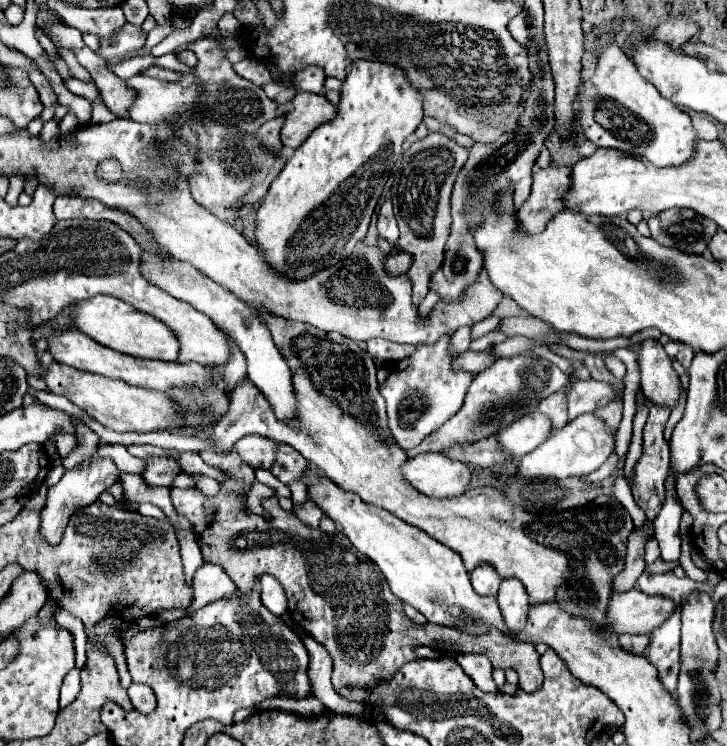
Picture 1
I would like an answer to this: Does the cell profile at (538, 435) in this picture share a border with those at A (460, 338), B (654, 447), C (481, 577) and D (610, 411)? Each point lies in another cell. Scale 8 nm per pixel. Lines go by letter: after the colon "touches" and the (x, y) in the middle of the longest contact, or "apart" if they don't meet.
A: apart
B: apart
C: apart
D: apart

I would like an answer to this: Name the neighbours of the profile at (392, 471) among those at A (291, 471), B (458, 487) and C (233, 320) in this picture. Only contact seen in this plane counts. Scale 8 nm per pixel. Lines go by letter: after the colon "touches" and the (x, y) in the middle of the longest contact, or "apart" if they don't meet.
A: touches (296, 451)
B: touches (424, 493)
C: touches (292, 381)

